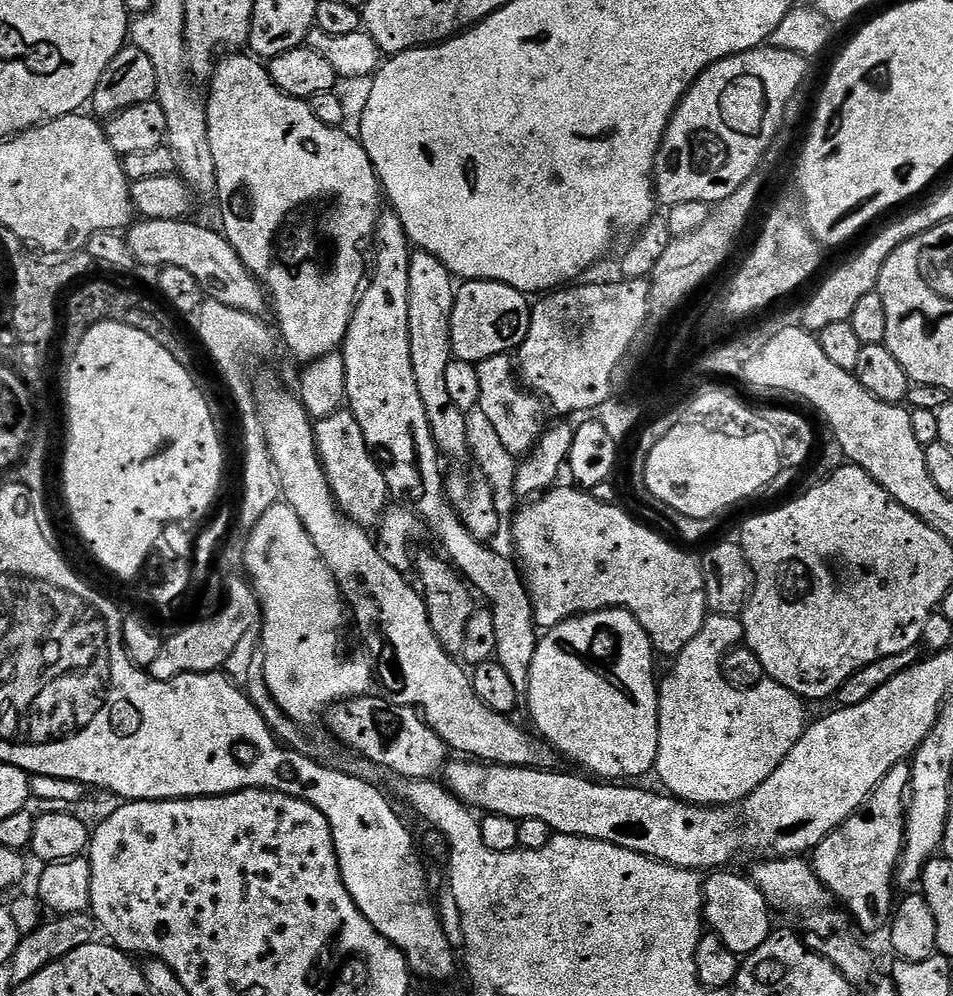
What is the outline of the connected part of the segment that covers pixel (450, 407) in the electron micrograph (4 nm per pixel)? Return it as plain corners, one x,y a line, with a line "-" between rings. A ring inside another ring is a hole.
413,251
410,258
410,310
408,311
408,325
410,326
410,362
414,362
414,382
418,382
418,394
422,398
422,406
426,406
426,418
430,422
432,437
437,449
445,457
468,456
470,449
466,436
466,416
450,398
446,390
446,366
454,359
452,355
452,339
450,338
450,322
454,314
457,285
454,283
452,271
438,258
429,252

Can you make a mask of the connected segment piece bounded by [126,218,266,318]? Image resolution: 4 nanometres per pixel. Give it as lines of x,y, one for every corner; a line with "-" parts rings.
137,219
127,229
126,239
134,254
137,265
144,264
151,270
166,266
182,266
202,286
205,297
217,300
239,312
263,317
266,312
266,293
259,280
249,272
248,267
238,258
234,246
219,231
191,224
191,219
145,220

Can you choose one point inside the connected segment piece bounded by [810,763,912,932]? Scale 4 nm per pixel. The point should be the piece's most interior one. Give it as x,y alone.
858,861

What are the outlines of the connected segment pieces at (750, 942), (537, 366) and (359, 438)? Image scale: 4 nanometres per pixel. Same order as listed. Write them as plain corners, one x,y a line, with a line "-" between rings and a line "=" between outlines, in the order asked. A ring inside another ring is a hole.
716,870
712,877
704,880
704,914
707,927
715,936
722,938
730,950
741,958
748,956
774,931
772,925
773,909
768,907
766,898
752,883
747,875
739,876
732,870
=
624,278
620,282
621,284
581,283
579,286
565,286
532,304
530,330
518,349
518,376
529,393
537,392
538,395
545,396
552,403
554,411
595,413
611,397
610,374
631,350
634,338
645,331
649,305
652,303
649,281
=
341,410
324,420
315,421
314,427
316,452
320,455
320,464
330,482
338,508
361,528
379,529
390,504
388,477
385,469
376,465
377,457
366,442
366,434
362,434
362,426
358,426
352,411

